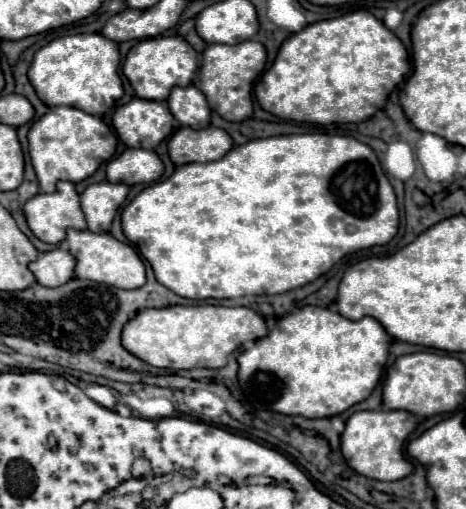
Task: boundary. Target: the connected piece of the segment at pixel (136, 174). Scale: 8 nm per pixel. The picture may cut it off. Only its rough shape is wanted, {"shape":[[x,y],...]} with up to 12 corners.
{"shape":[[127,148],[107,164],[107,180],[149,184],[163,176],[153,150]]}

